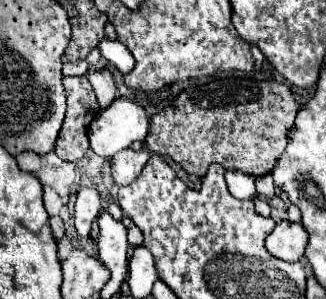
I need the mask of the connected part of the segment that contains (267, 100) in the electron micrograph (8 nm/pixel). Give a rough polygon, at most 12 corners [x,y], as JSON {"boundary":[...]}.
{"boundary":[[220,78],[150,118],[188,174],[270,174],[298,104],[276,80]]}

